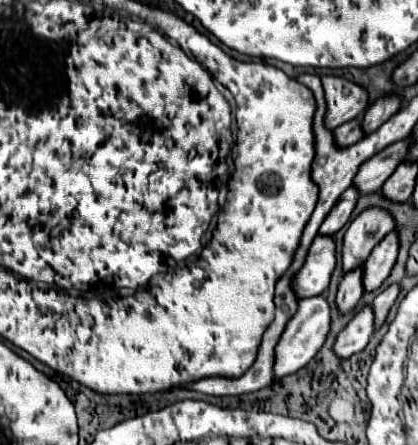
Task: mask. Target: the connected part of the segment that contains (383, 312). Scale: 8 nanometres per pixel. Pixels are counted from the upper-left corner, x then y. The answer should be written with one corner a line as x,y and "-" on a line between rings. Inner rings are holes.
400,283
390,285
388,289
384,289
382,293
376,295
376,299
374,299
374,313
376,313
376,325
378,325
378,327
380,327
382,321
386,319
390,307
392,307
394,301
398,299
398,295
400,295

